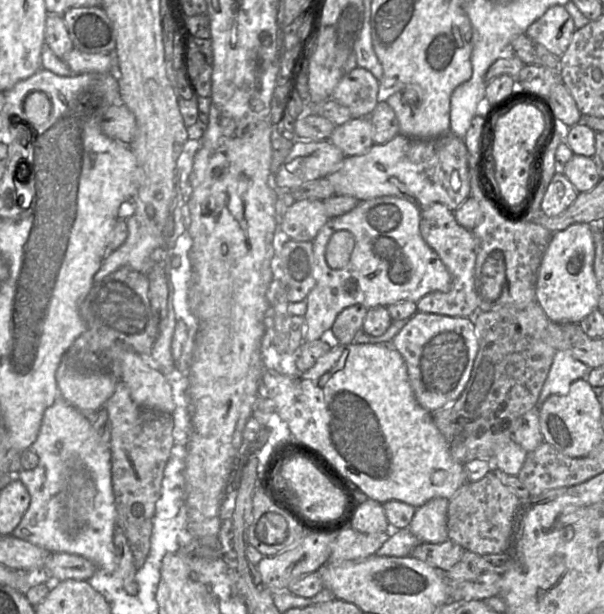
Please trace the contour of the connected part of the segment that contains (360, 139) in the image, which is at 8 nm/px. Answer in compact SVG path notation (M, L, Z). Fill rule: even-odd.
M369 117L352 118L336 126L328 141L339 148L345 157L365 154L373 145L373 126Z

